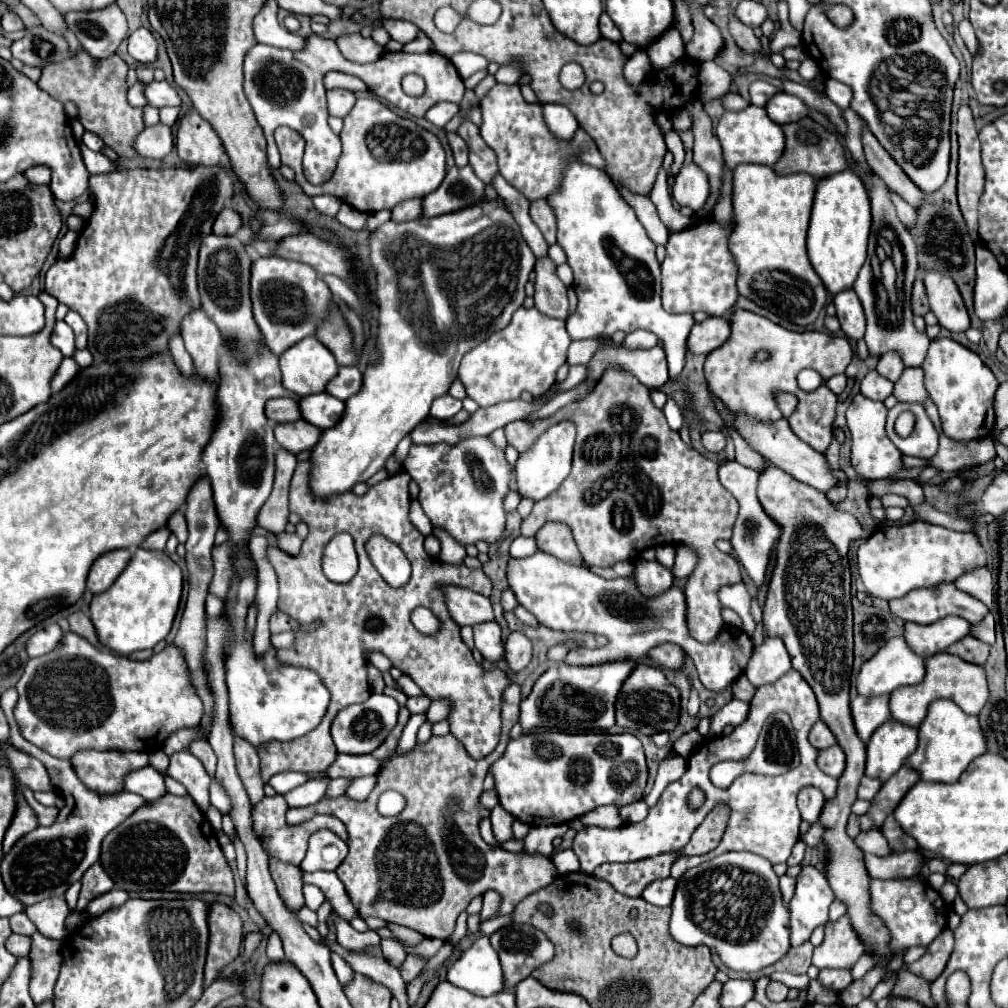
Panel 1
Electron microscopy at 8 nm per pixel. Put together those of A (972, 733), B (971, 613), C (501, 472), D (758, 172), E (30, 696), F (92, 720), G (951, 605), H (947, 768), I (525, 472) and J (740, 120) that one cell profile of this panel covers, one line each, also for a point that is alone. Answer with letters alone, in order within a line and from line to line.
A H
B G
C
D
E F
I
J

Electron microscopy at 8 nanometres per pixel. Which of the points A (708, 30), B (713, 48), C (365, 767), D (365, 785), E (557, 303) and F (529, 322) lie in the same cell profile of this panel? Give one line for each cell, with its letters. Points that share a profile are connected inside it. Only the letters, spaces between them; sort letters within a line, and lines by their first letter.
A B
C
D
E
F

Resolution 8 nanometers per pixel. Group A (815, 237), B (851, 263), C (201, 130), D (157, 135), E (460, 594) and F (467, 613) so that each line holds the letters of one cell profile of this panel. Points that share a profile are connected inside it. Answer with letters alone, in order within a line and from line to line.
A B
C
D
E F

